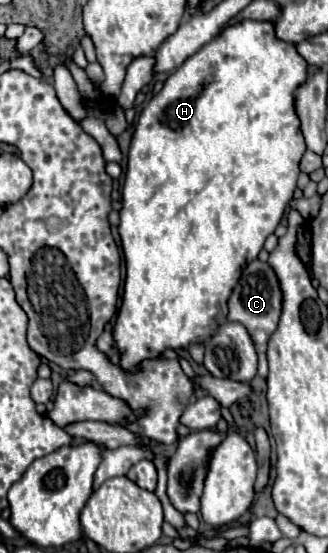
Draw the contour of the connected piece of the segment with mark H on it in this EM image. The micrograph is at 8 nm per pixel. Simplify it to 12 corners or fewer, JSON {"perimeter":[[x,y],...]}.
{"perimeter":[[226,26],[134,124],[114,342],[208,340],[292,200],[308,64]]}

